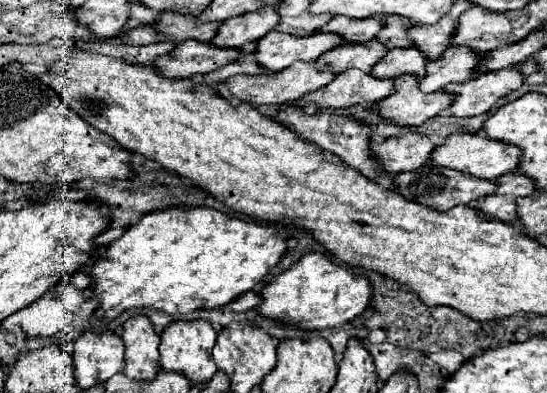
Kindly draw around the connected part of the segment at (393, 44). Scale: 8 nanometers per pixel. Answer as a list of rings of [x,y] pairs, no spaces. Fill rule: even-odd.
[[[385,16],[383,18],[383,28],[377,32],[375,40],[379,40],[387,50],[393,48],[409,48],[409,40],[405,40],[405,32],[409,30],[409,24],[405,20],[397,20],[395,16]]]

